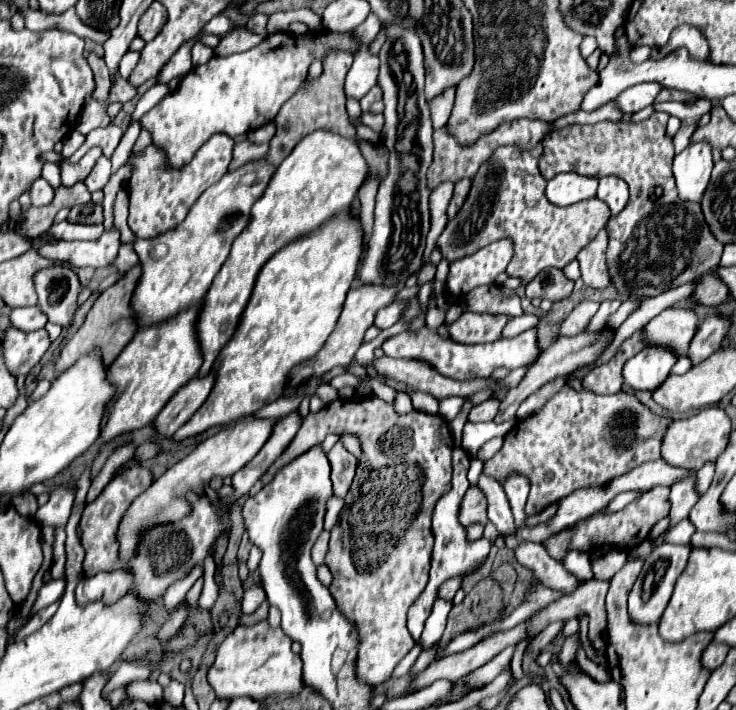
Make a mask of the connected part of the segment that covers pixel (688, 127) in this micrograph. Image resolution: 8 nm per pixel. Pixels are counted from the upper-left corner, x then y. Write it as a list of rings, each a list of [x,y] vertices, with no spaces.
[[[696,100],[694,106],[684,106],[680,102],[668,101],[653,104],[653,106],[656,110],[662,110],[662,112],[680,119],[680,130],[676,134],[676,152],[682,152],[690,144],[690,136],[698,127],[700,117],[710,112],[712,102],[710,100]]]

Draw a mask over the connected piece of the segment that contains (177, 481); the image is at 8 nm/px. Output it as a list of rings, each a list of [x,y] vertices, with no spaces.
[[[248,420],[248,422],[238,422],[216,436],[206,438],[200,442],[194,452],[190,452],[184,460],[180,460],[176,466],[172,466],[166,474],[162,474],[148,490],[144,490],[126,510],[126,514],[120,520],[116,540],[118,540],[118,558],[120,560],[132,560],[136,554],[136,548],[140,544],[140,538],[144,532],[148,532],[154,526],[162,524],[172,524],[182,518],[186,518],[192,512],[192,504],[188,502],[188,494],[198,494],[206,496],[206,486],[214,476],[234,476],[250,458],[256,454],[264,442],[268,440],[268,434],[272,432],[274,420]]]

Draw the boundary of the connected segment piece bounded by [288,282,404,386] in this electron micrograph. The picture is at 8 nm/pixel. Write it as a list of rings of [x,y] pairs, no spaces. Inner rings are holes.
[[[400,282],[396,286],[362,284],[362,286],[356,286],[356,288],[350,288],[348,296],[346,296],[346,302],[344,302],[344,308],[342,308],[342,314],[340,314],[340,320],[338,320],[334,332],[328,336],[326,344],[320,348],[320,352],[314,358],[308,358],[308,360],[304,360],[304,362],[300,362],[298,366],[292,368],[292,374],[288,376],[288,386],[304,382],[310,376],[322,376],[328,370],[332,370],[334,366],[346,366],[346,364],[350,364],[352,358],[354,358],[354,354],[356,354],[356,350],[362,344],[364,332],[374,324],[376,312],[380,308],[392,304],[396,300],[396,294],[398,294],[400,288],[404,288],[404,282]]]

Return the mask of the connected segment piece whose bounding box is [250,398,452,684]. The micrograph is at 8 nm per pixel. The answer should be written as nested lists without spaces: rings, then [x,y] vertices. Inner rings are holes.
[[[354,398],[336,400],[320,412],[310,412],[304,418],[294,440],[250,488],[250,494],[256,494],[268,484],[282,466],[296,458],[296,454],[310,450],[331,433],[338,434],[344,448],[356,458],[360,458],[362,452],[364,456],[358,462],[354,484],[346,494],[344,508],[330,536],[330,550],[326,554],[326,566],[334,576],[330,592],[340,612],[354,622],[358,630],[360,646],[356,656],[356,676],[368,684],[382,684],[414,646],[414,638],[406,628],[406,612],[424,592],[428,582],[434,546],[430,518],[432,506],[450,490],[452,434],[448,422],[438,414],[418,410],[396,414],[392,406],[380,398],[360,402]],[[390,518],[412,518],[412,522],[394,538],[390,536]],[[396,552],[400,552],[400,558],[396,558]],[[392,566],[394,572],[400,568],[400,590],[382,590],[378,576],[382,576],[386,568],[392,572]]]

